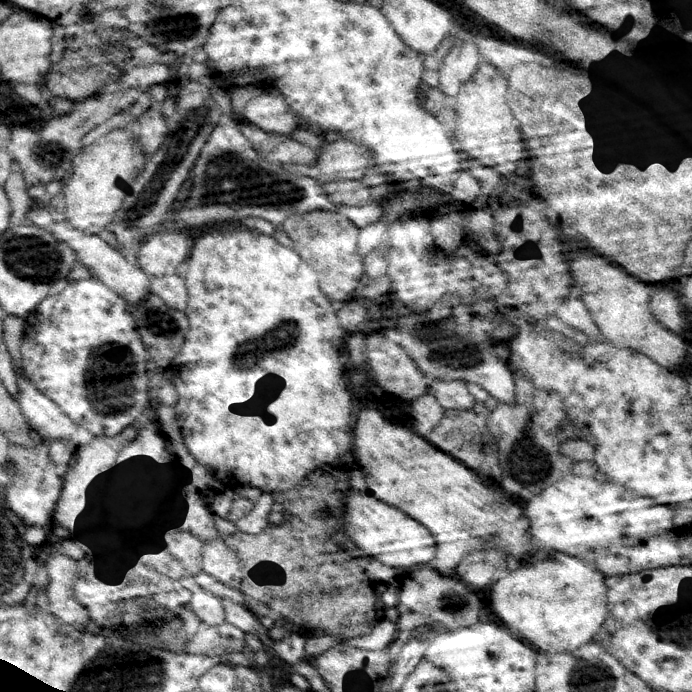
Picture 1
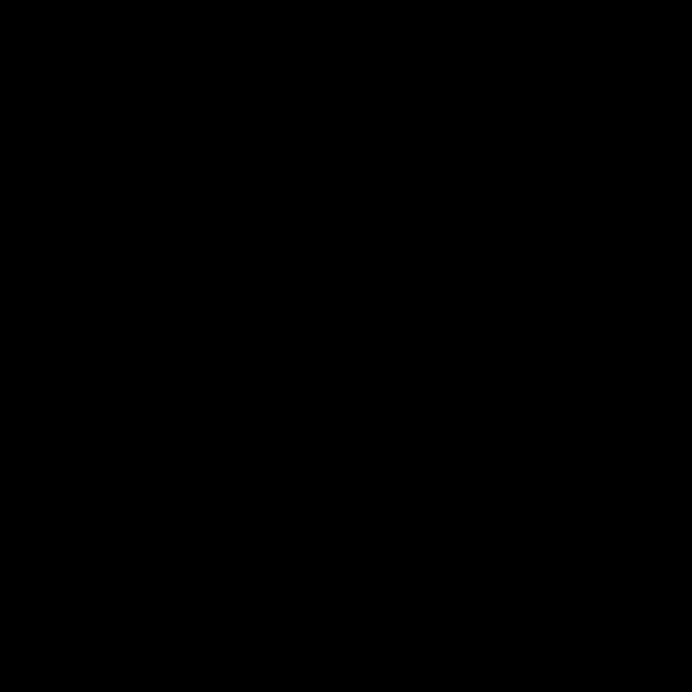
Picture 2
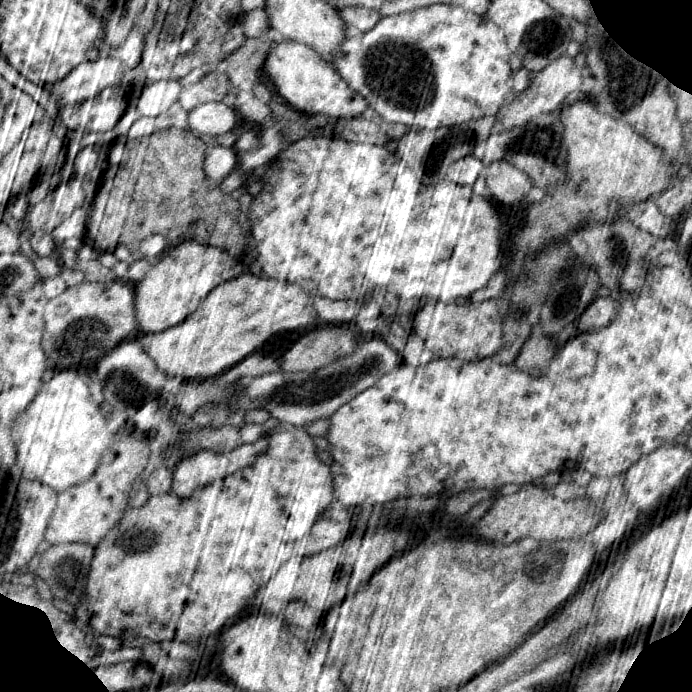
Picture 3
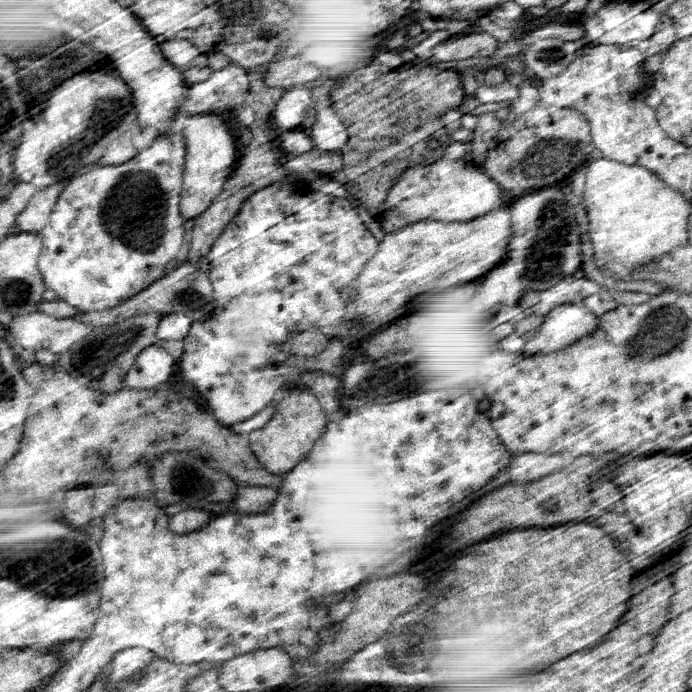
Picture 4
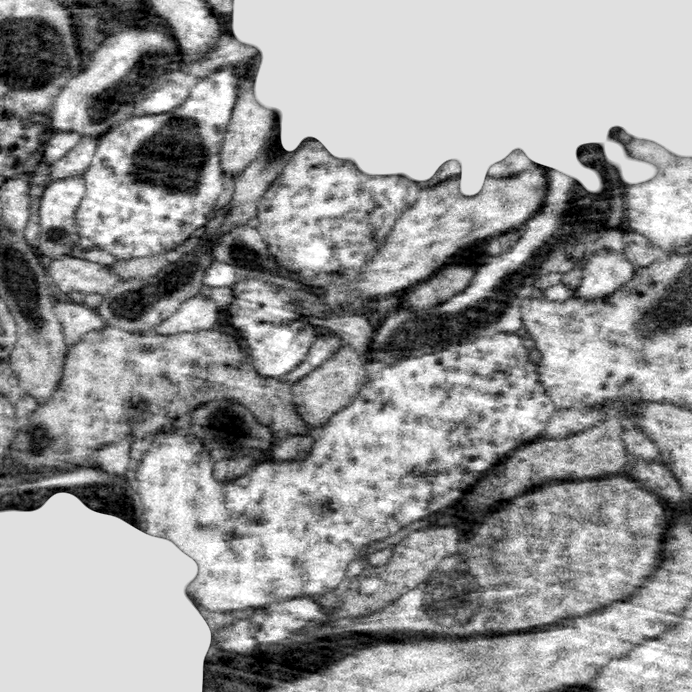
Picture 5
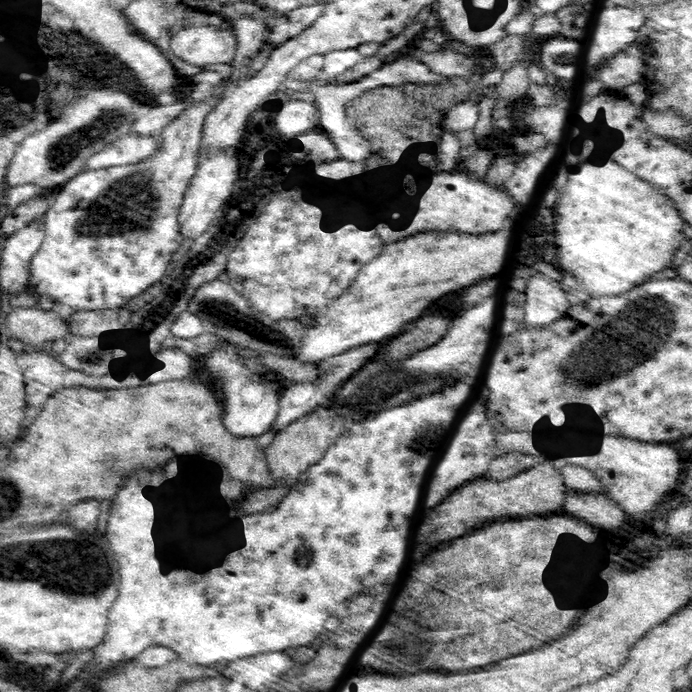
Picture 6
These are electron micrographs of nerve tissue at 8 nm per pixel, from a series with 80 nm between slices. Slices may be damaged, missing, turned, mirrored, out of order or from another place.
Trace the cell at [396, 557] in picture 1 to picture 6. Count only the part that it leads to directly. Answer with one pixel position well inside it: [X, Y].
[447, 202]

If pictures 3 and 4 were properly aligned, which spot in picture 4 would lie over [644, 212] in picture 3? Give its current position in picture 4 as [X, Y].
[80, 489]

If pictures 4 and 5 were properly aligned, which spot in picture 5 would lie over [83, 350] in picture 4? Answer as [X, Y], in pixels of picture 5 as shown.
[125, 299]

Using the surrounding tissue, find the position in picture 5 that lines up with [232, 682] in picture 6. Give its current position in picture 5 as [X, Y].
[253, 626]

